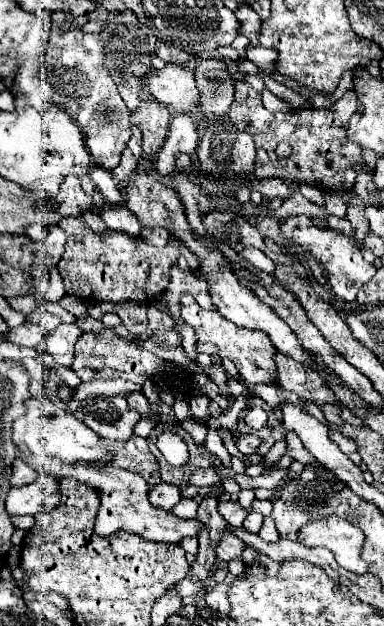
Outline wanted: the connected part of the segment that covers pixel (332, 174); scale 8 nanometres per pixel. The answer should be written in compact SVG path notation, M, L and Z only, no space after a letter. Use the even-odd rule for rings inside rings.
M245 82L235 84L235 99L229 116L238 130L249 132L255 140L257 160L255 178L281 178L283 182L311 184L323 192L349 192L355 182L353 164L363 160L361 148L347 140L347 122L357 112L357 96L353 90L345 92L329 110L291 110L269 112L263 108L261 92L253 90ZM279 142L291 142L291 158L279 158L275 146Z

